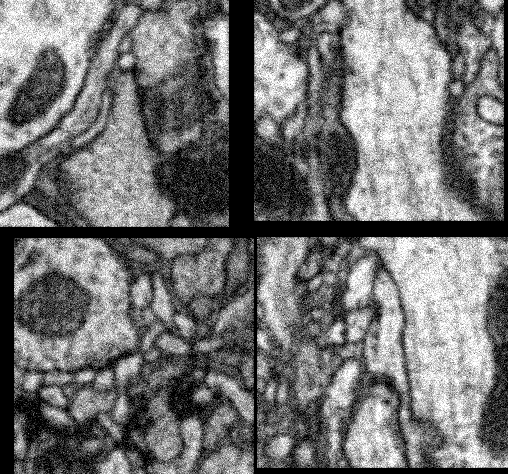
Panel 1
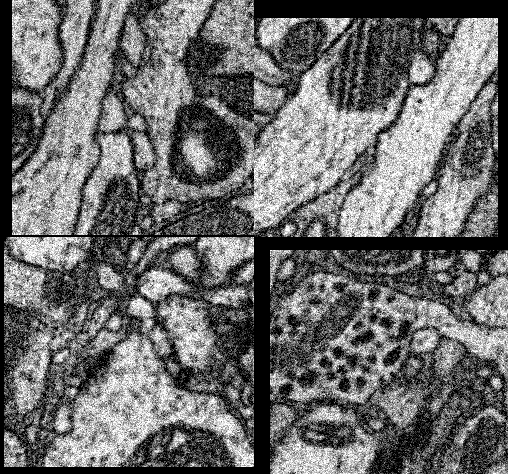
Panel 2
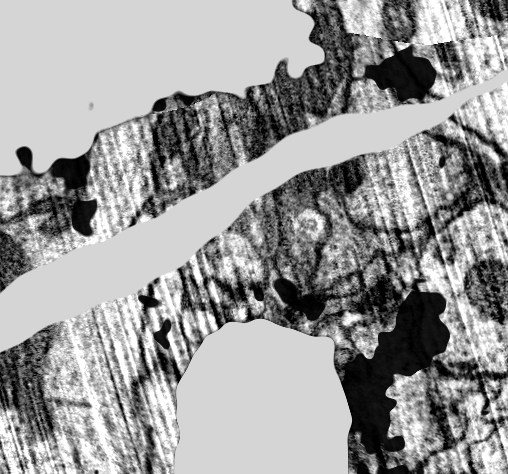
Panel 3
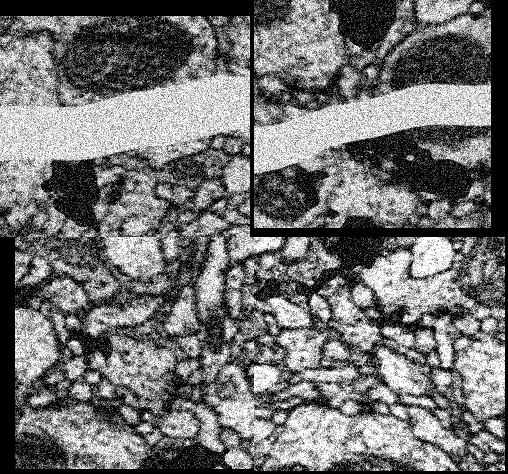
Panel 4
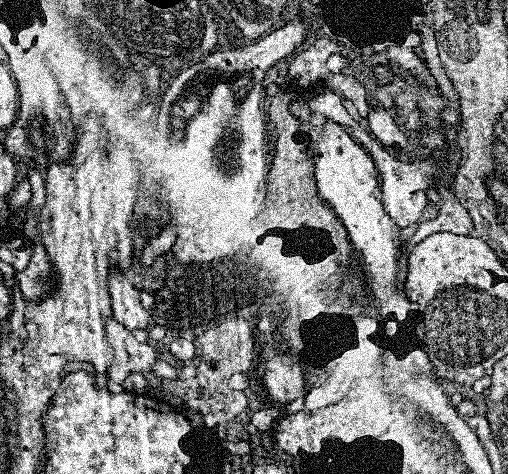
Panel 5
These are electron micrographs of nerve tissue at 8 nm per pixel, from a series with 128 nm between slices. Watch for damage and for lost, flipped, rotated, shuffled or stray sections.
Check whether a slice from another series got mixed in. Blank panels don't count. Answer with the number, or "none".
4

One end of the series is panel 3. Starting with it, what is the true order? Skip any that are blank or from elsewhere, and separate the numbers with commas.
3, 1, 5, 2

